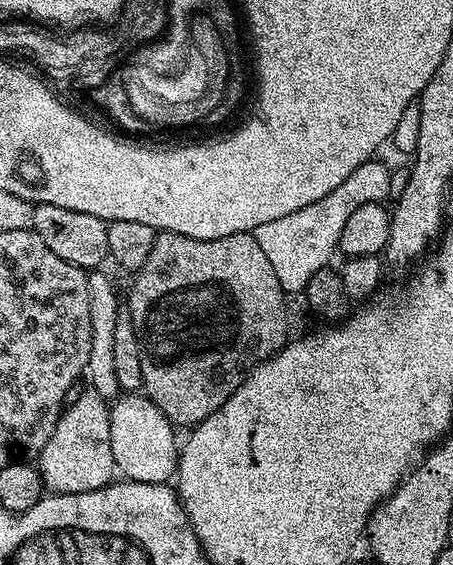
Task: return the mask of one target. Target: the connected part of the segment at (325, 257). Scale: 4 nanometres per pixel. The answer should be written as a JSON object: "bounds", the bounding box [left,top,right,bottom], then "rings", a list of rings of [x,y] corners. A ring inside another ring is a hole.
{"bounds":[251,160,393,295],"rings":[[[370,160],[359,164],[339,188],[327,192],[327,196],[315,200],[315,204],[307,204],[307,208],[299,208],[299,212],[291,212],[288,216],[279,216],[279,220],[271,220],[267,224],[259,224],[251,233],[263,248],[271,268],[275,268],[275,276],[284,288],[286,295],[300,295],[305,285],[315,276],[315,272],[326,269],[329,262],[339,250],[339,236],[343,236],[343,228],[347,220],[362,204],[385,202],[389,189],[393,186],[393,178],[389,170],[378,160]]]}

